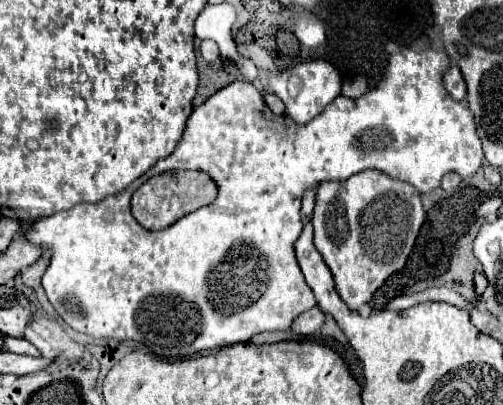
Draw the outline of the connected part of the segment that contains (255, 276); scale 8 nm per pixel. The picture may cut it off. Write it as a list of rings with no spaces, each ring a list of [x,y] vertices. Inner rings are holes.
[[[402,49],[402,51],[390,57],[390,63],[386,67],[386,75],[384,75],[384,79],[380,81],[378,87],[374,87],[372,91],[368,91],[366,95],[362,95],[358,99],[348,99],[344,95],[336,97],[318,117],[314,117],[314,121],[308,121],[306,125],[298,125],[296,121],[293,121],[287,115],[274,115],[268,109],[268,105],[264,103],[262,93],[252,83],[234,81],[234,83],[226,85],[224,89],[214,93],[210,99],[206,99],[202,105],[192,109],[192,115],[188,117],[186,129],[182,133],[184,137],[176,145],[174,153],[168,155],[166,159],[160,159],[148,173],[138,177],[122,193],[110,195],[110,197],[102,199],[100,203],[82,203],[82,205],[76,205],[74,209],[60,211],[60,213],[54,213],[50,217],[42,217],[42,219],[34,221],[30,227],[26,227],[22,231],[22,237],[26,237],[30,243],[50,251],[50,265],[48,265],[48,269],[44,273],[44,281],[42,281],[42,287],[48,295],[48,301],[54,305],[54,309],[60,313],[60,317],[70,327],[74,327],[76,331],[86,333],[86,335],[96,337],[96,339],[116,339],[116,341],[130,339],[130,341],[138,341],[138,343],[146,345],[150,351],[154,351],[156,355],[160,355],[164,359],[190,357],[198,351],[208,351],[208,349],[218,349],[218,347],[226,347],[226,345],[234,345],[234,343],[244,343],[252,335],[264,333],[264,331],[284,331],[284,333],[288,333],[292,329],[294,317],[298,317],[300,313],[304,313],[304,311],[308,311],[316,305],[314,293],[310,291],[308,283],[304,281],[304,275],[298,267],[296,251],[294,251],[294,241],[302,233],[300,205],[302,205],[302,197],[304,197],[306,191],[316,189],[322,181],[344,181],[350,175],[356,175],[360,171],[376,169],[376,171],[382,171],[382,173],[390,175],[392,179],[406,181],[406,183],[414,185],[420,193],[428,193],[428,191],[434,191],[440,185],[440,179],[450,171],[456,171],[462,177],[472,177],[480,169],[480,165],[484,161],[484,151],[482,151],[482,141],[476,135],[474,115],[462,103],[454,101],[452,97],[446,97],[446,91],[442,87],[442,73],[446,69],[448,69],[448,57],[442,49],[440,51],[428,49],[428,51],[422,51],[422,53],[416,53],[412,49]],[[174,169],[206,171],[218,185],[216,201],[206,205],[206,207],[196,209],[194,213],[188,213],[186,217],[178,219],[174,225],[170,225],[166,229],[160,229],[160,231],[142,229],[142,225],[138,225],[138,221],[134,221],[134,217],[130,213],[132,193],[138,189],[138,185],[142,185],[152,175],[160,175],[164,171],[174,171]]]

